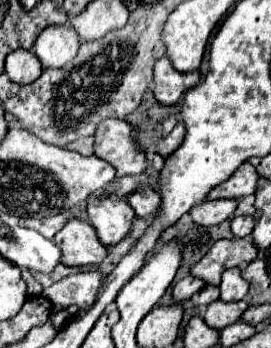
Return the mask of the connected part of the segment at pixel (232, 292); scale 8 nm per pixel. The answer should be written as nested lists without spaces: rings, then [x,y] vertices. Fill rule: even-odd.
[[[229,268],[223,272],[223,280],[219,284],[221,288],[221,300],[233,302],[233,300],[243,300],[247,296],[247,282],[241,278],[239,268]]]

